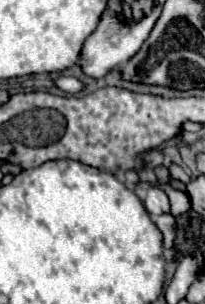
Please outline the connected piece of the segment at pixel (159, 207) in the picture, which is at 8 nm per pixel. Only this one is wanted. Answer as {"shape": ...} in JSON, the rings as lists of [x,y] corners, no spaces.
{"shape":[[[150,187],[146,191],[146,197],[144,197],[144,207],[150,215],[162,215],[162,213],[170,213],[170,201],[168,201],[168,195],[162,191],[162,189],[156,189],[156,187]]]}

